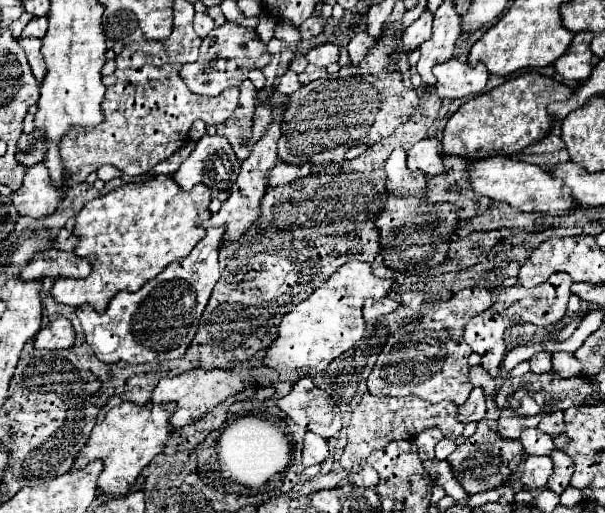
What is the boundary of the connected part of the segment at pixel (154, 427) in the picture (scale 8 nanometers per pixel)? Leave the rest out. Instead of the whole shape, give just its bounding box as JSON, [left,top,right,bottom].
[75,397,175,497]

